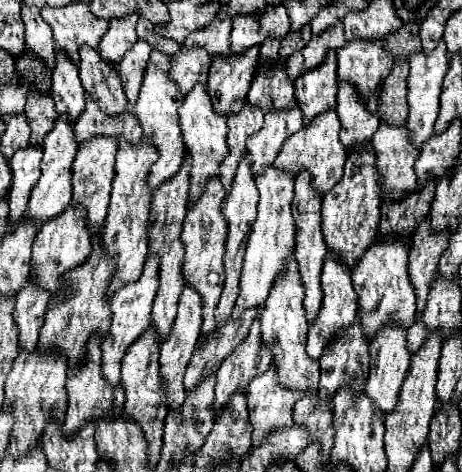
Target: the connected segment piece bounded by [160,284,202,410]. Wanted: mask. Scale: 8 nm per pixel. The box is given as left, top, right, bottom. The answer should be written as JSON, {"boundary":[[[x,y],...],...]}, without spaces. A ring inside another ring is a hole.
{"boundary":[[[188,284],[182,290],[180,302],[178,302],[178,314],[174,320],[174,326],[168,334],[168,338],[162,342],[160,346],[160,370],[164,372],[166,384],[168,384],[168,408],[178,410],[182,406],[182,402],[186,400],[184,394],[184,372],[188,366],[188,360],[194,352],[194,346],[200,338],[200,324],[202,324],[202,304],[200,304],[200,294],[192,292],[192,288],[188,288]]]}

